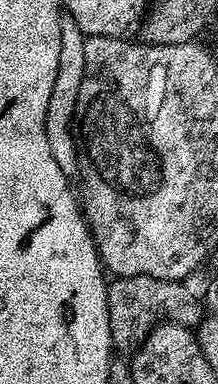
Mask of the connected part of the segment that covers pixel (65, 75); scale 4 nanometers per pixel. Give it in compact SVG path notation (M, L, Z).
M69 18L63 19L61 26L60 59L59 67L51 99L48 100L47 115L45 116L45 128L48 132L48 145L52 147L52 157L56 164L60 164L60 172L64 172L67 179L74 180L80 174L80 143L76 137L75 120L79 100L80 85L86 78L84 72L85 57L84 44L86 35Z

